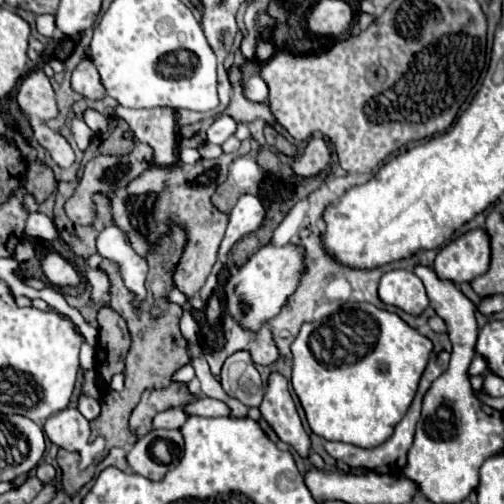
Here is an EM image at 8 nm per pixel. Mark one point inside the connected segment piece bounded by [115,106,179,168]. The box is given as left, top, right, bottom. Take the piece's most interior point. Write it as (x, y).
(156, 127)

